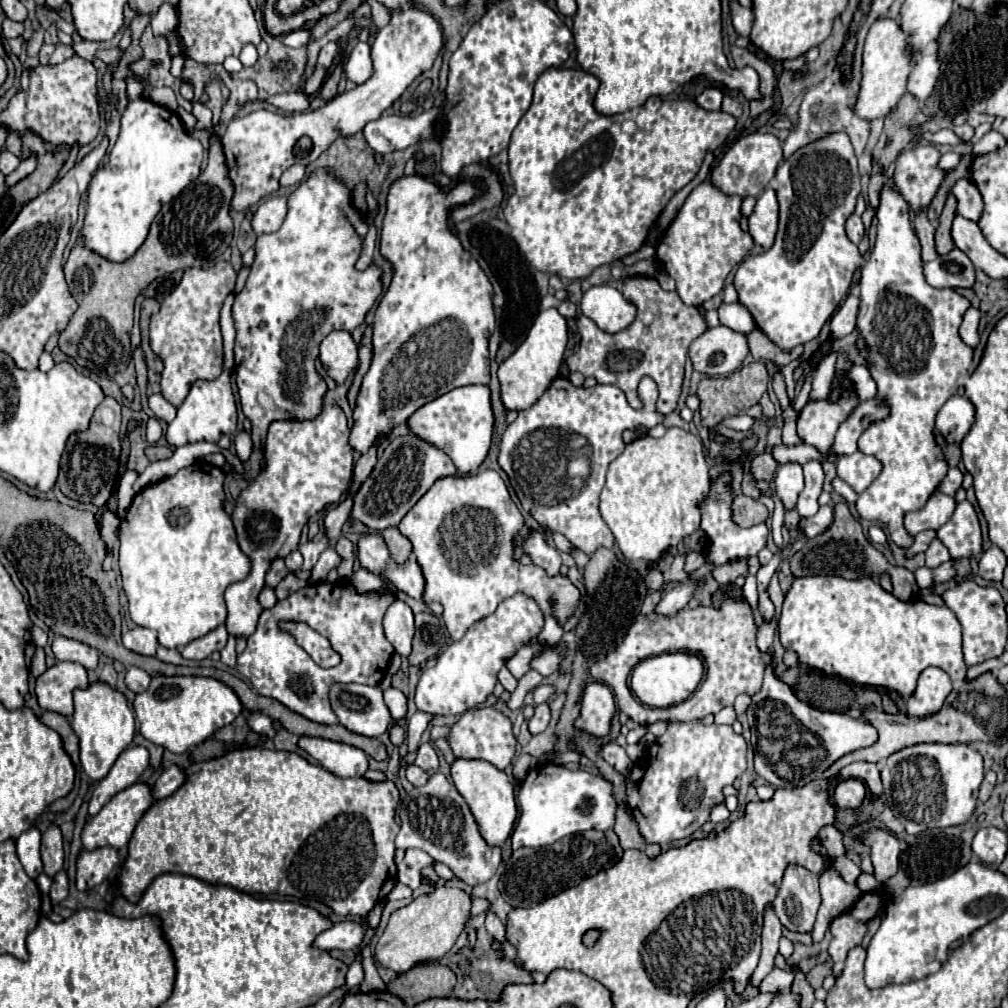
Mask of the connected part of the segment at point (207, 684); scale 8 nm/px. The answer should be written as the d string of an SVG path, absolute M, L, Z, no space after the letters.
M153 677L151 685L147 691L139 693L133 701L133 709L135 709L135 719L139 723L139 733L143 727L143 737L151 743L163 745L165 749L169 749L171 753L185 753L189 747L195 747L199 743L203 743L205 739L209 739L217 729L229 725L235 721L235 717L243 711L243 705L237 697L237 693L227 687L223 681L213 679L213 677Z

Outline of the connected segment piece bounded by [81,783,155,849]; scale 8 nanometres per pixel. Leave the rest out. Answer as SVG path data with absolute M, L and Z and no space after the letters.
M135 783L127 789L123 789L121 793L117 793L97 815L87 817L81 841L85 849L97 849L97 847L115 847L115 849L123 849L131 835L133 829L137 825L137 821L143 817L143 813L151 807L151 803L155 801L153 797L153 787L147 783Z

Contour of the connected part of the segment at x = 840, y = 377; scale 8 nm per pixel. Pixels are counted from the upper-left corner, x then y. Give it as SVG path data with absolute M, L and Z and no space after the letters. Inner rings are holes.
M837 371L837 373L833 375L833 381L831 381L831 383L833 383L833 385L831 385L829 395L827 395L825 399L819 399L819 401L807 401L805 407L803 407L803 411L799 413L799 419L797 419L797 435L799 435L805 443L817 447L819 451L827 451L827 449L831 447L839 425L841 425L843 421L847 421L847 419L851 417L851 413L853 413L853 411L857 409L857 405L859 405L857 393L855 393L855 389L853 389L853 381L849 381L849 373L847 373L847 371ZM837 389L841 391L841 395L839 395L839 397L833 397L833 393L835 393Z

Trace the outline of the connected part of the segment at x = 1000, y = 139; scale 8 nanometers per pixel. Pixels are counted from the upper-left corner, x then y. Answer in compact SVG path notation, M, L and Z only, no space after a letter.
M989 131L987 135L983 135L983 139L979 143L973 145L973 155L983 155L983 153L991 153L997 151L999 147L1005 145L1005 137L999 131Z

